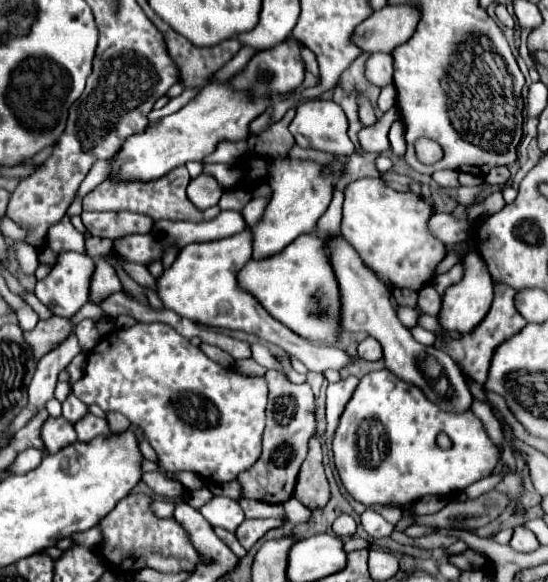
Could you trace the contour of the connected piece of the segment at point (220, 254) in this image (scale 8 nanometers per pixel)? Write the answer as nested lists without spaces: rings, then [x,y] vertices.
[[[248,228],[222,240],[190,244],[182,248],[176,262],[168,270],[164,270],[162,278],[158,280],[158,296],[162,298],[166,308],[178,312],[188,320],[212,328],[242,330],[246,334],[256,334],[260,340],[280,346],[288,358],[298,358],[312,372],[324,372],[328,368],[334,370],[344,368],[352,360],[346,352],[342,352],[336,346],[318,346],[300,338],[290,328],[272,318],[250,292],[238,286],[236,276],[242,270],[242,266],[252,258],[250,252],[252,252],[252,236]]]

